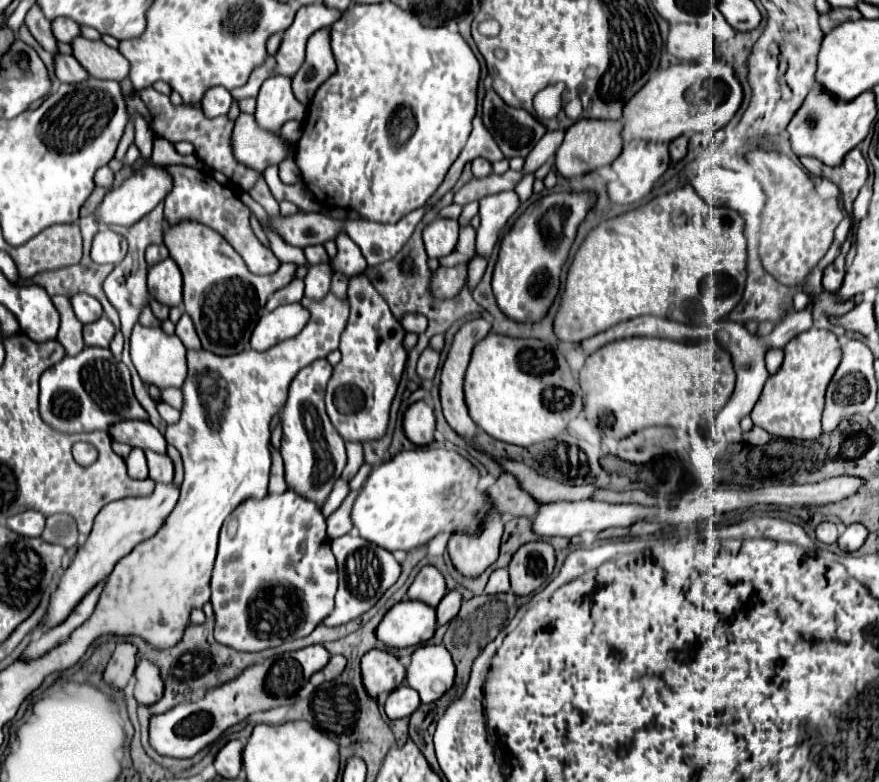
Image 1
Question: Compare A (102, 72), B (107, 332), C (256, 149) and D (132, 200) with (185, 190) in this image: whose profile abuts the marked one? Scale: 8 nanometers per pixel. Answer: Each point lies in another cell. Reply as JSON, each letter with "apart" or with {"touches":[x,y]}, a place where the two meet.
{"A":"apart","B":"apart","C":"apart","D":{"touches":[171,179]}}

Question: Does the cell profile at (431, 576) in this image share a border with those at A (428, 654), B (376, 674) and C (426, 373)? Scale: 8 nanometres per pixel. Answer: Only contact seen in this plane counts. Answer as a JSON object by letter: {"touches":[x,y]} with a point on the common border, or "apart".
{"A":"apart","B":"apart","C":"apart"}

